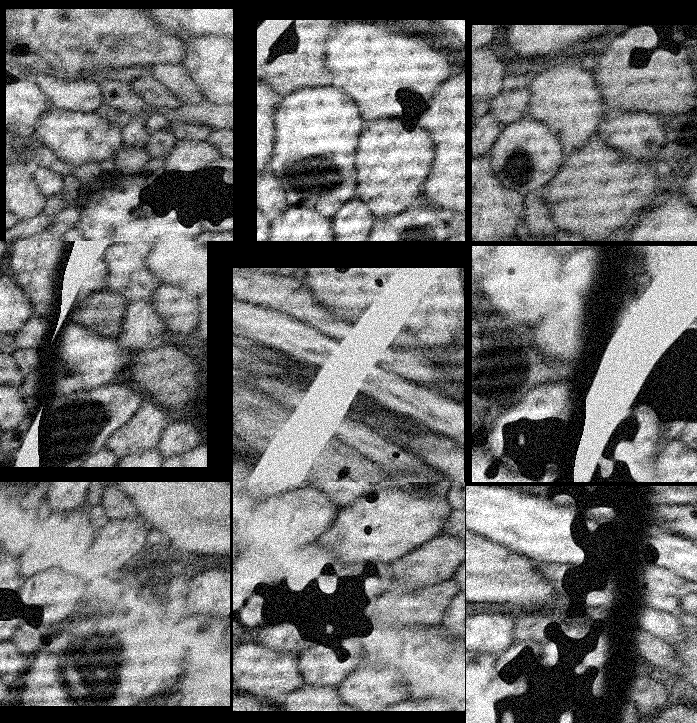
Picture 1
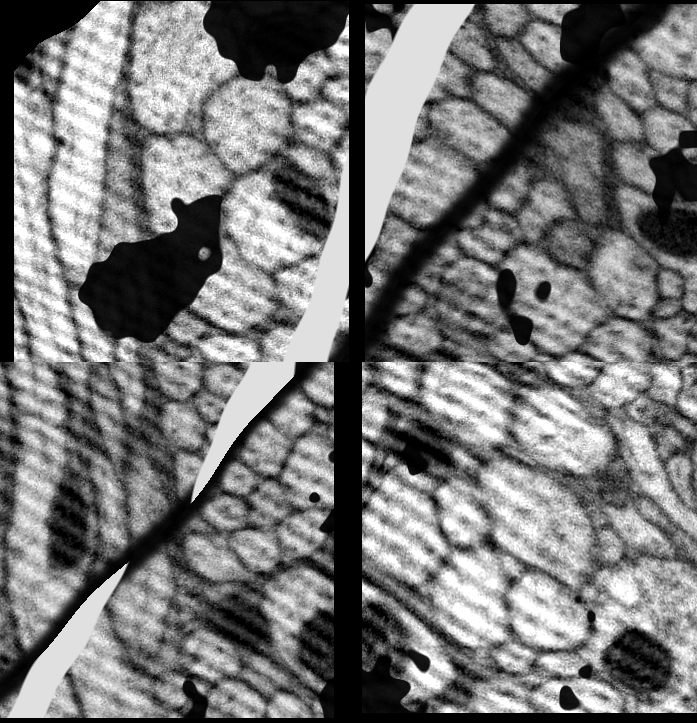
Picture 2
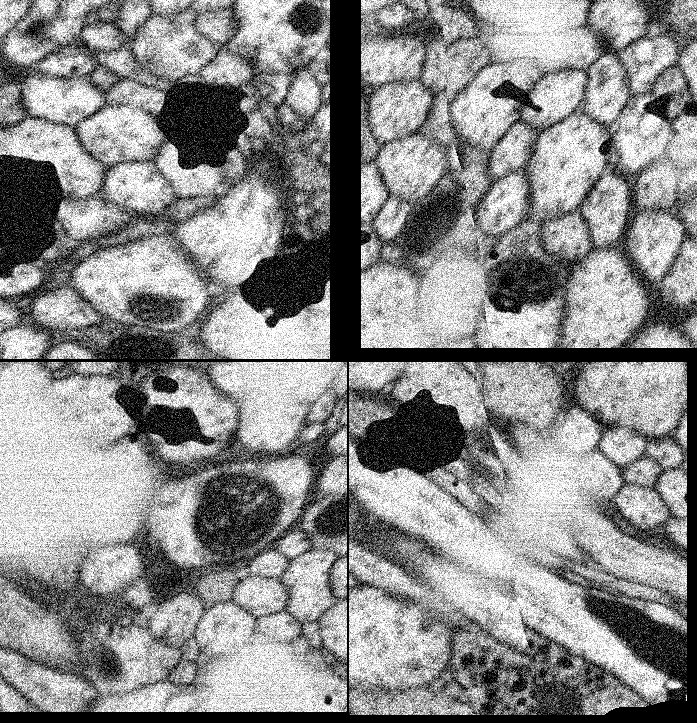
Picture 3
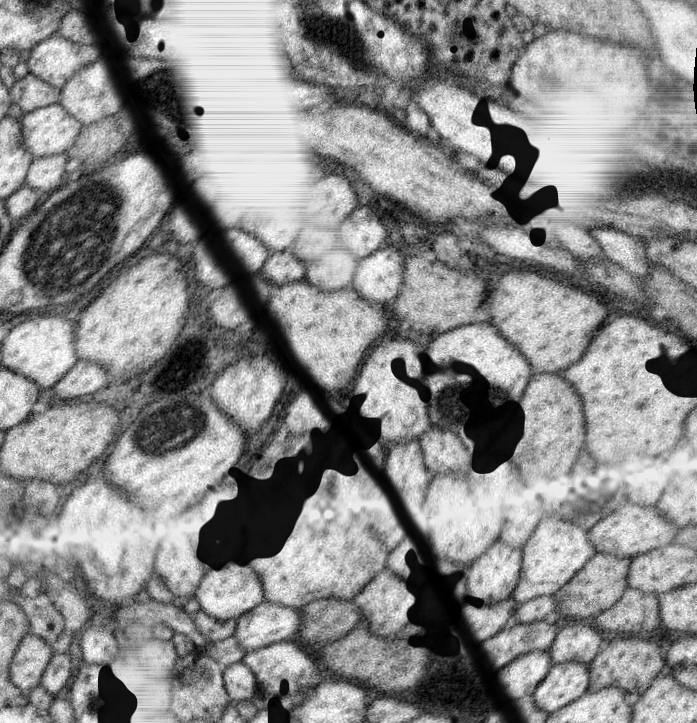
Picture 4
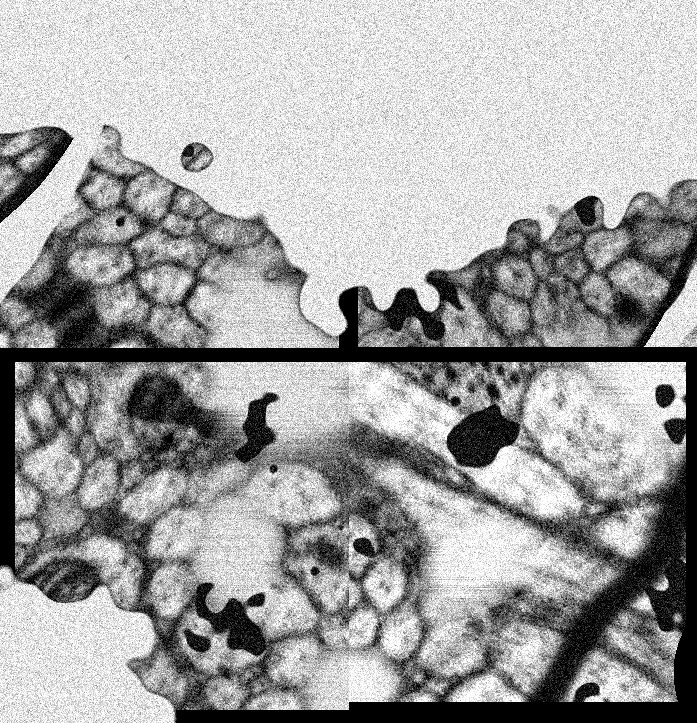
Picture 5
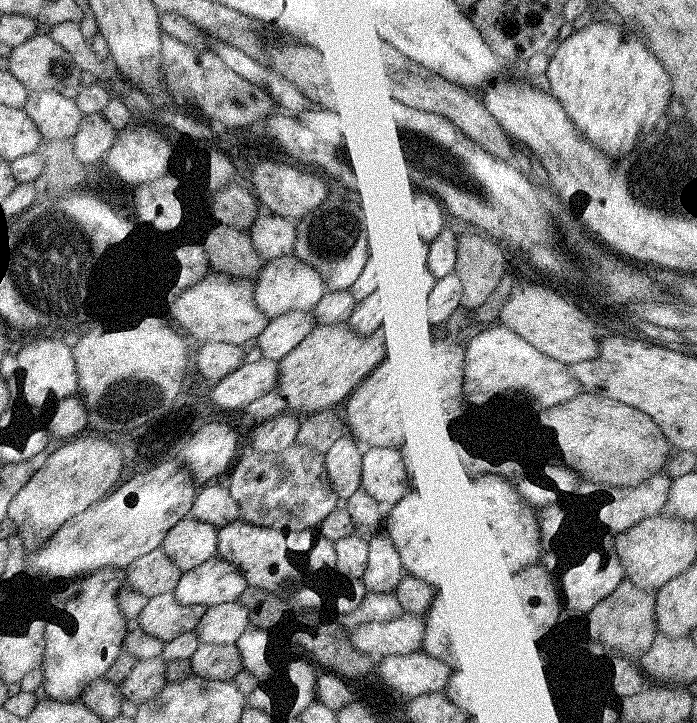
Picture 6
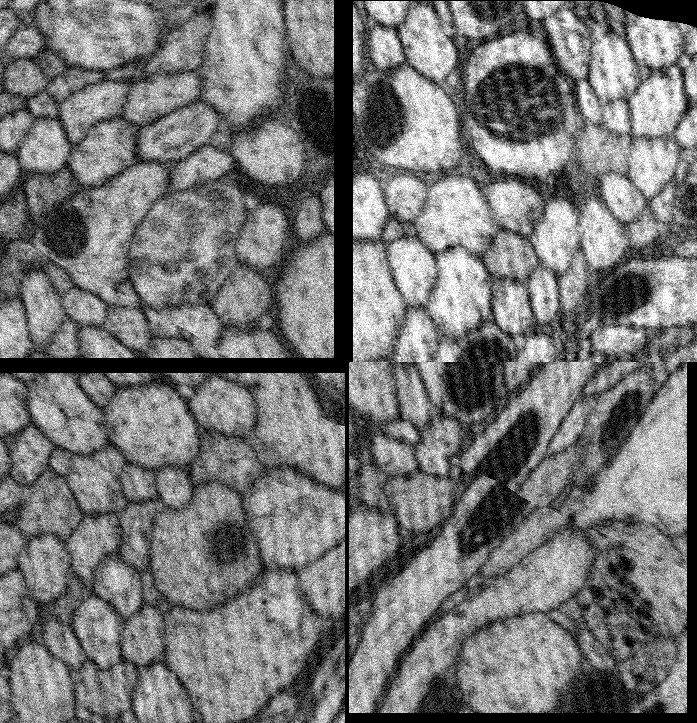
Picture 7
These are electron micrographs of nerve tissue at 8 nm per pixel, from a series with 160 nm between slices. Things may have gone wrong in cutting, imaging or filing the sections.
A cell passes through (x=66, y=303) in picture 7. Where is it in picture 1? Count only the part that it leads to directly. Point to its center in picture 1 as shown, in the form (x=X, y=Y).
(x=142, y=325)

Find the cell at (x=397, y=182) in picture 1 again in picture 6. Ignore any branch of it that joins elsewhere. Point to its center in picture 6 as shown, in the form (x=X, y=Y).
(x=604, y=434)

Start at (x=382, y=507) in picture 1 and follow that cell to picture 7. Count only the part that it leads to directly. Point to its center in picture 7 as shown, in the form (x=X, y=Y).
(x=93, y=480)

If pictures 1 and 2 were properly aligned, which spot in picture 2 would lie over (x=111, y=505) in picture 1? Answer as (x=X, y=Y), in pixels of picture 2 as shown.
(x=177, y=684)

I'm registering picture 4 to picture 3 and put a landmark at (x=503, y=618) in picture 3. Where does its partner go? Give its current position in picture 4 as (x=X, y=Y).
(x=481, y=88)

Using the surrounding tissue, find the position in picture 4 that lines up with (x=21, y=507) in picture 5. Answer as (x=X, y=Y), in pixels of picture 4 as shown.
(x=46, y=144)

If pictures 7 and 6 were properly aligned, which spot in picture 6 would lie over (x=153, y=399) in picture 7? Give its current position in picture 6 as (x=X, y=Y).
(x=397, y=545)

